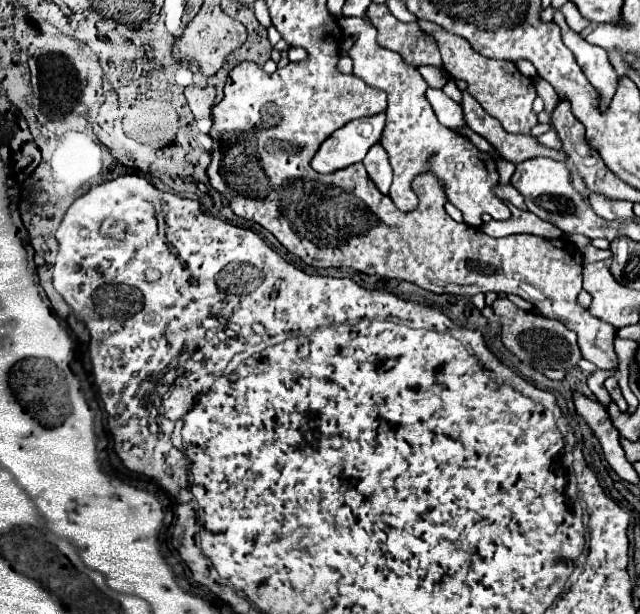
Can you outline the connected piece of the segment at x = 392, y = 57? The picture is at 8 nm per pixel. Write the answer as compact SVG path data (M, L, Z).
M343 17L339 19L339 29L345 35L359 35L349 51L339 51L341 57L353 59L353 75L363 79L369 87L383 89L389 99L385 111L387 123L381 135L381 145L387 149L389 163L393 167L393 183L389 189L393 203L401 211L413 211L419 203L417 193L411 189L413 179L417 175L423 175L425 171L431 171L445 185L449 203L453 203L463 213L463 221L467 225L479 227L483 213L489 213L495 221L507 221L511 217L511 211L493 191L499 181L495 159L489 153L485 157L485 153L473 147L469 139L439 123L429 101L425 99L427 83L417 73L417 67L405 65L395 51L379 47L375 41L375 27L369 27L363 19Z

